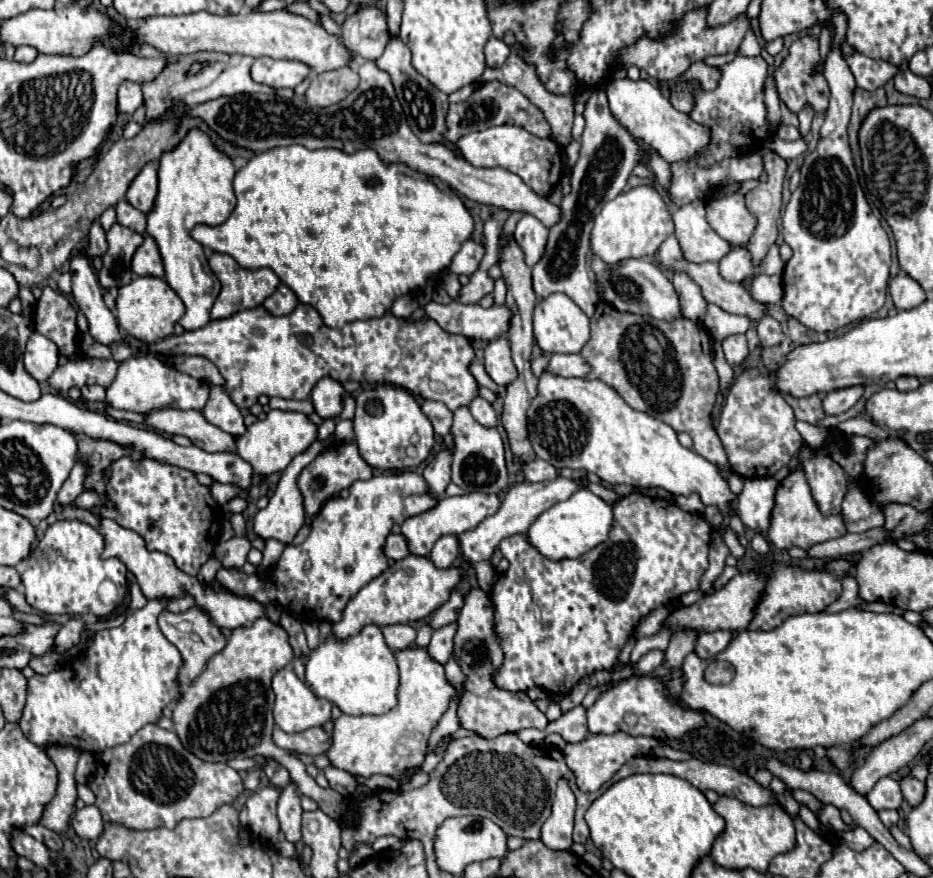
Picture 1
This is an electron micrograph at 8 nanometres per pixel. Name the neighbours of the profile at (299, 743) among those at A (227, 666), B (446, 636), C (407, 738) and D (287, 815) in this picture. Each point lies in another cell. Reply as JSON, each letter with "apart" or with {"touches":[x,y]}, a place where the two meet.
{"A":{"touches":[275,743]},"B":"apart","C":{"touches":[331,743]},"D":"apart"}

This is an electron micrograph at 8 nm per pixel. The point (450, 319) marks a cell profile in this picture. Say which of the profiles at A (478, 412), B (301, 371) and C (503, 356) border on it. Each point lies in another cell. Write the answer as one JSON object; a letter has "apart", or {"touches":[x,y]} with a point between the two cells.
{"A":"apart","B":{"touches":[447,331]},"C":{"touches":[497,337]}}

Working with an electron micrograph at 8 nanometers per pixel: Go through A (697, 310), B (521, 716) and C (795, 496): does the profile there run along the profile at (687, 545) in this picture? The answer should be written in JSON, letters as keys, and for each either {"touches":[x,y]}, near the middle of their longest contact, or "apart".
{"A":"apart","B":{"touches":[502,652]},"C":"apart"}

